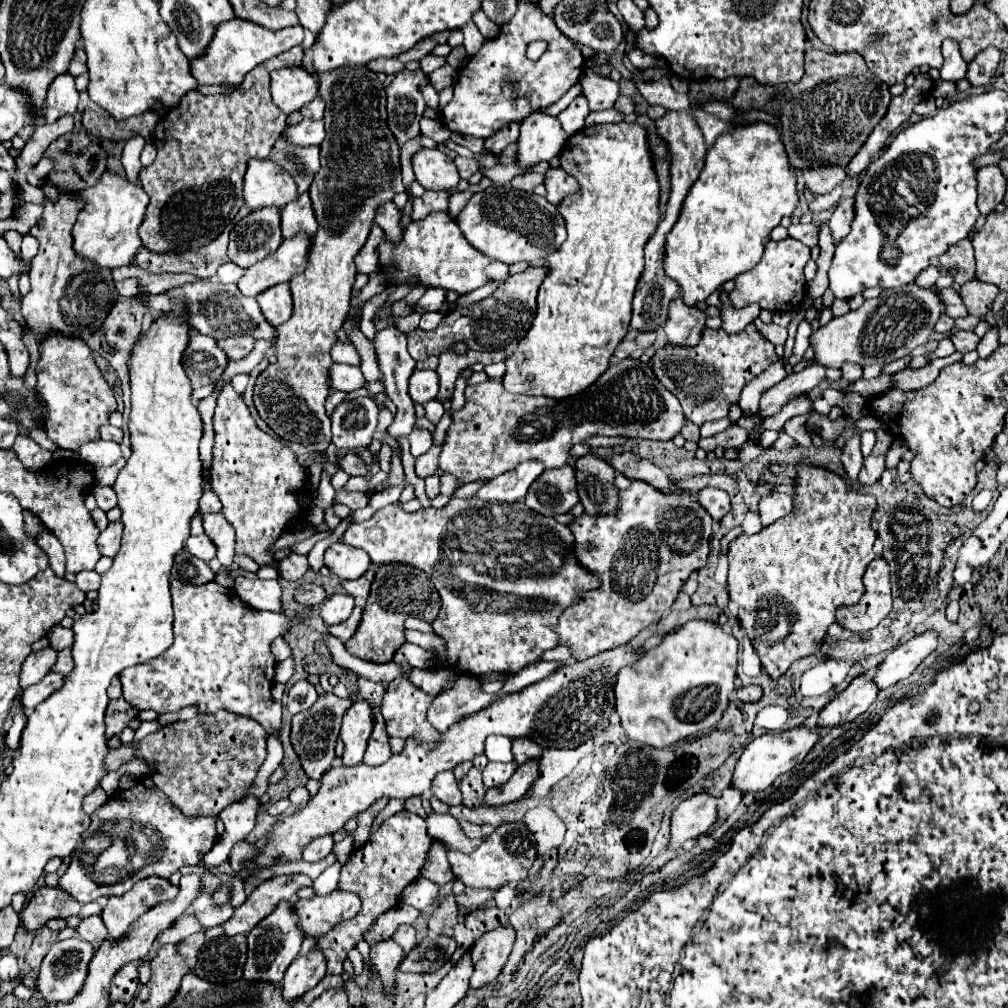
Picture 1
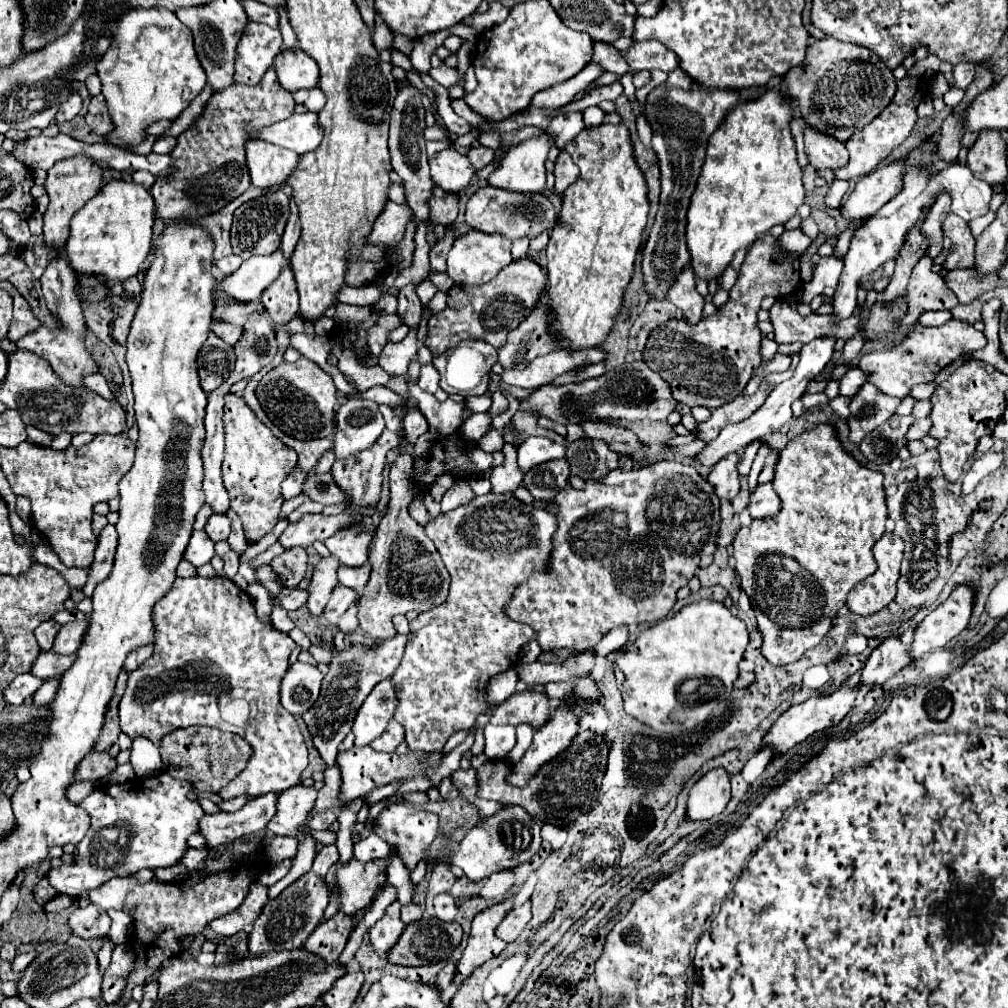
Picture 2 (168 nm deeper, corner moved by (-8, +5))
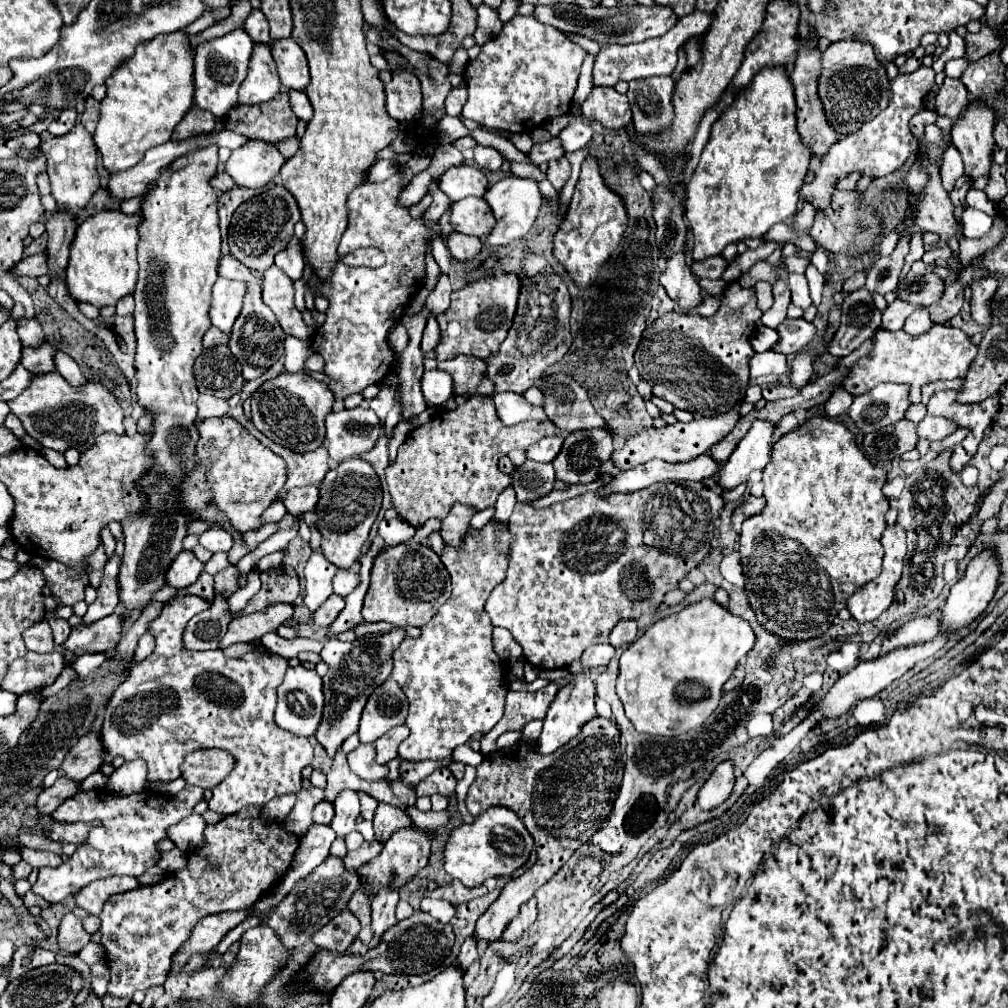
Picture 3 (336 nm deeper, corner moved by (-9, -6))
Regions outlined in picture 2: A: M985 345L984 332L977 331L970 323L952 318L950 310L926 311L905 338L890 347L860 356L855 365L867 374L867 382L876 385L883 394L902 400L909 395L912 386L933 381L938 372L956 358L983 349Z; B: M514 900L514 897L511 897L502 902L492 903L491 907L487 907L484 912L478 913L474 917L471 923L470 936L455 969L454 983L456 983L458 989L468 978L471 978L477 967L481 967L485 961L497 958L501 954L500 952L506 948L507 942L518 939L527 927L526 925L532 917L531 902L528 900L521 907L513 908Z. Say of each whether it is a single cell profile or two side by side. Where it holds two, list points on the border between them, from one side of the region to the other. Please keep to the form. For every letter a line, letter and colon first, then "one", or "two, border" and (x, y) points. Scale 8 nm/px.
A: two, border (953, 318), (939, 325), (917, 324)
B: two, border (512, 907), (494, 929), (494, 933), (500, 939), (507, 941)

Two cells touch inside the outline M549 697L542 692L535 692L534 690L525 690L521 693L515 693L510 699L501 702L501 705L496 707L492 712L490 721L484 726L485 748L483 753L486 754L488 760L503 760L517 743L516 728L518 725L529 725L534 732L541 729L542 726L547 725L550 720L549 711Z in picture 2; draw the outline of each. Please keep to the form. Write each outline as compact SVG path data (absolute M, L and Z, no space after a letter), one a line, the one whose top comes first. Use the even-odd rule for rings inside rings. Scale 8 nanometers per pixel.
M530 689L515 693L496 707L489 722L494 726L514 728L526 724L537 732L550 720L548 700L547 695Z
M490 722L484 726L485 748L488 760L503 760L517 743L514 726L494 726Z

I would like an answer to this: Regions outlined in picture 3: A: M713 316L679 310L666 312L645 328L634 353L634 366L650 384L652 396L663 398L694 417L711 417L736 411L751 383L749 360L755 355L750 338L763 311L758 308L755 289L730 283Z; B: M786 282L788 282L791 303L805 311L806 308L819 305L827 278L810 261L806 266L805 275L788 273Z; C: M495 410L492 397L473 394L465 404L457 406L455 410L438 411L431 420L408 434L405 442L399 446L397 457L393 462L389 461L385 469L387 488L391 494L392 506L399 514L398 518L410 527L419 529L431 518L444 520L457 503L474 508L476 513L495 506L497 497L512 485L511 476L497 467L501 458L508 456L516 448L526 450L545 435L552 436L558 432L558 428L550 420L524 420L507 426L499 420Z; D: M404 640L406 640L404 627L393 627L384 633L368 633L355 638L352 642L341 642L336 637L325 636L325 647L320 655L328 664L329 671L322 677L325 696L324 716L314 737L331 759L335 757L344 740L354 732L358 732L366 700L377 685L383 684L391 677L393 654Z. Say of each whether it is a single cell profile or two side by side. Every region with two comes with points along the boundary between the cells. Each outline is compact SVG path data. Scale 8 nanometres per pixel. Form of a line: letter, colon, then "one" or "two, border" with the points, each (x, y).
A: one
B: two, border (804, 275), (809, 289), (809, 297), (813, 305)
C: one
D: one

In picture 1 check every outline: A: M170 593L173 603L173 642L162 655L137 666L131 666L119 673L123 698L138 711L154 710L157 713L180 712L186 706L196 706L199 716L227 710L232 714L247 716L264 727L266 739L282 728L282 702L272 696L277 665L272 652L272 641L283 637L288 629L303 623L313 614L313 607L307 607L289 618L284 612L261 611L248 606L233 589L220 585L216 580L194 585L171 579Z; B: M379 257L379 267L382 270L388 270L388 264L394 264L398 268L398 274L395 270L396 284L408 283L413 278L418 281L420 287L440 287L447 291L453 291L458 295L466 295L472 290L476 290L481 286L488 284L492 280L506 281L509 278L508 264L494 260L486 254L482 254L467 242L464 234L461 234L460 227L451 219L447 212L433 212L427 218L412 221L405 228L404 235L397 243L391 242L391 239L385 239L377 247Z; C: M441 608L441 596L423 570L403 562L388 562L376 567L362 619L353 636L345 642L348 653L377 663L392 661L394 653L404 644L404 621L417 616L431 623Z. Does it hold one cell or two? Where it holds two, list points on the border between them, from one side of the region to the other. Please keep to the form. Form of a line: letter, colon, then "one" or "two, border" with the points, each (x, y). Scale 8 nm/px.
A: one
B: one
C: one

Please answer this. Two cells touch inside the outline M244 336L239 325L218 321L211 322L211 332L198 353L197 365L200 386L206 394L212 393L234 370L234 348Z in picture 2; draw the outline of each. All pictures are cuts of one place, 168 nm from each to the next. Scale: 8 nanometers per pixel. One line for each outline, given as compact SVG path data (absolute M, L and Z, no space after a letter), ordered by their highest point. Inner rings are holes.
M218 321L211 322L211 332L215 333L220 340L226 344L235 347L238 341L244 336L244 328L239 325L231 325L230 323Z
M210 332L198 353L197 365L200 386L206 394L212 393L234 370L236 355L231 345Z

